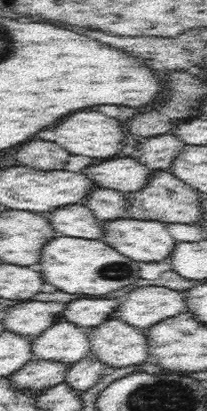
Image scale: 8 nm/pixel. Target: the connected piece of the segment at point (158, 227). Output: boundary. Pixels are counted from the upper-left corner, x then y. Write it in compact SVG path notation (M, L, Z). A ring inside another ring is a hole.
M113 219L104 229L105 244L135 261L163 261L177 245L165 223L157 220Z

